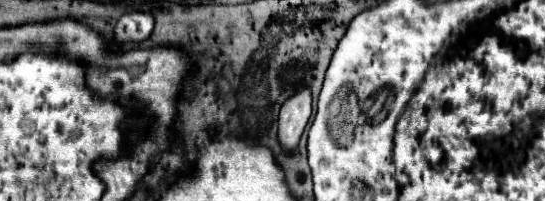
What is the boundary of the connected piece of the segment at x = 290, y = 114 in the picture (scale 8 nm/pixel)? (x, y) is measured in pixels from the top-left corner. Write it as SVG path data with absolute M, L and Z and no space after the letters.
M304 87L298 95L292 95L280 109L278 117L278 139L282 147L294 149L302 137L302 131L312 113L312 95L310 89Z

